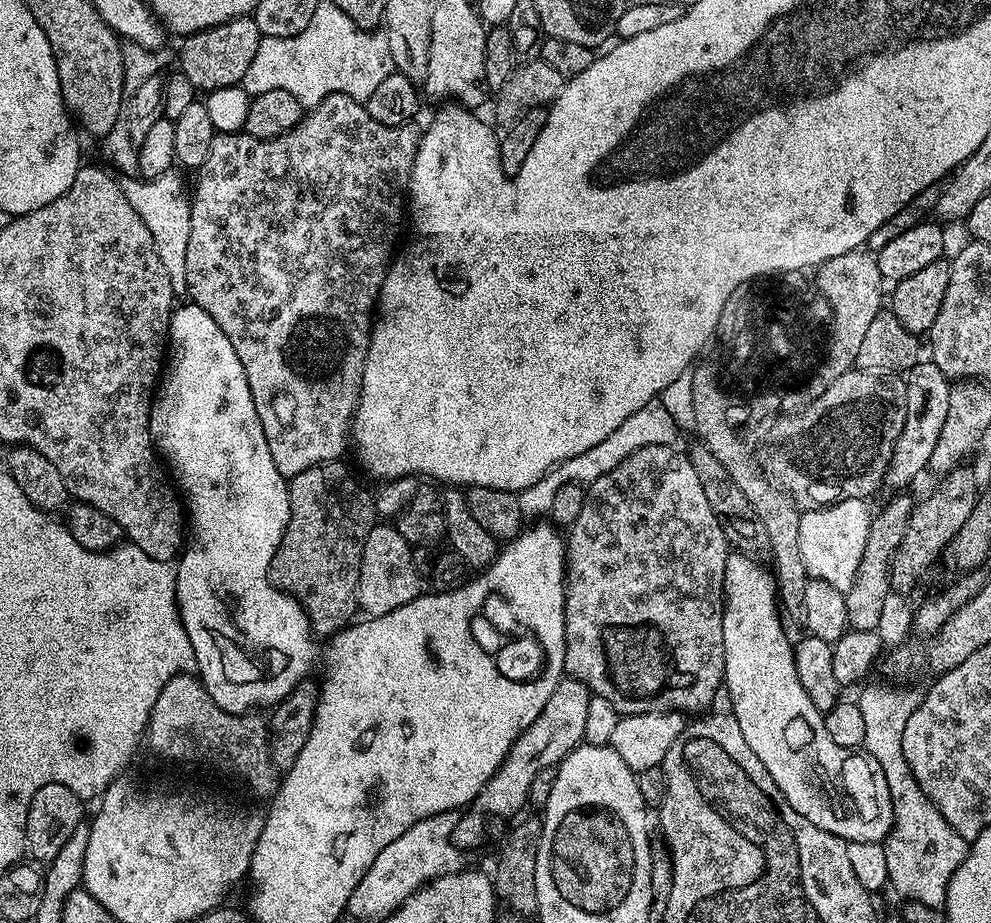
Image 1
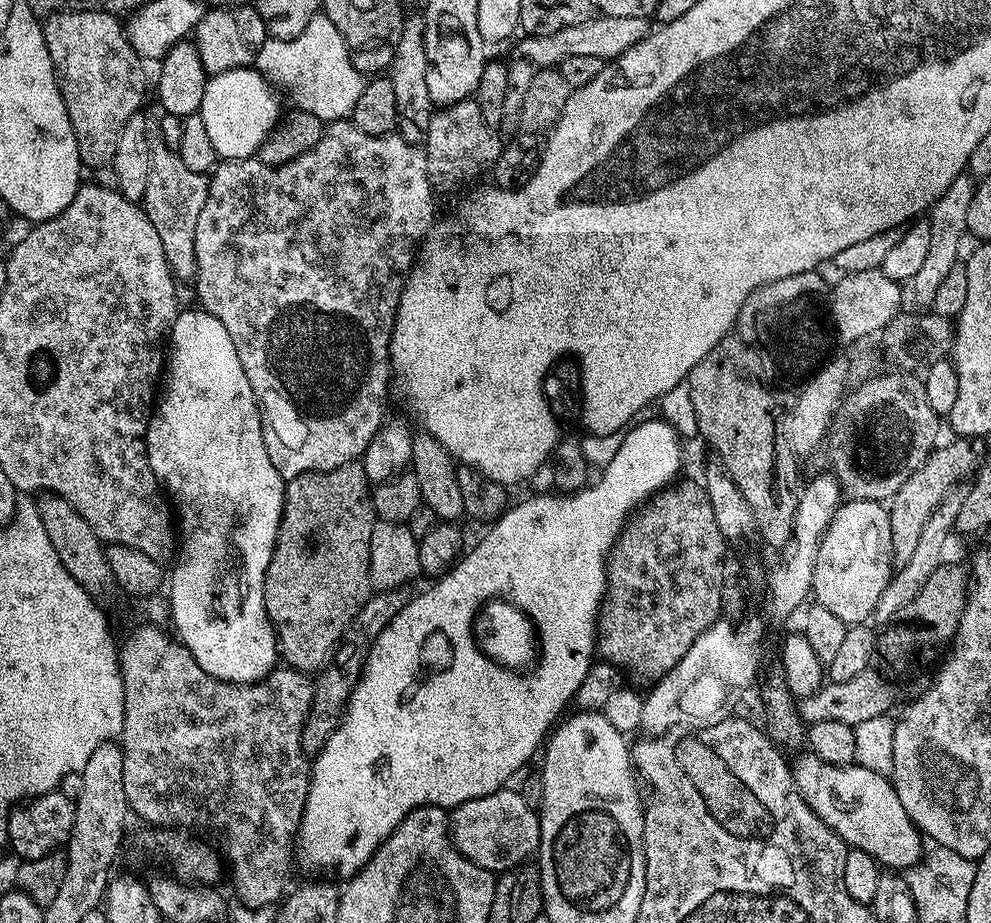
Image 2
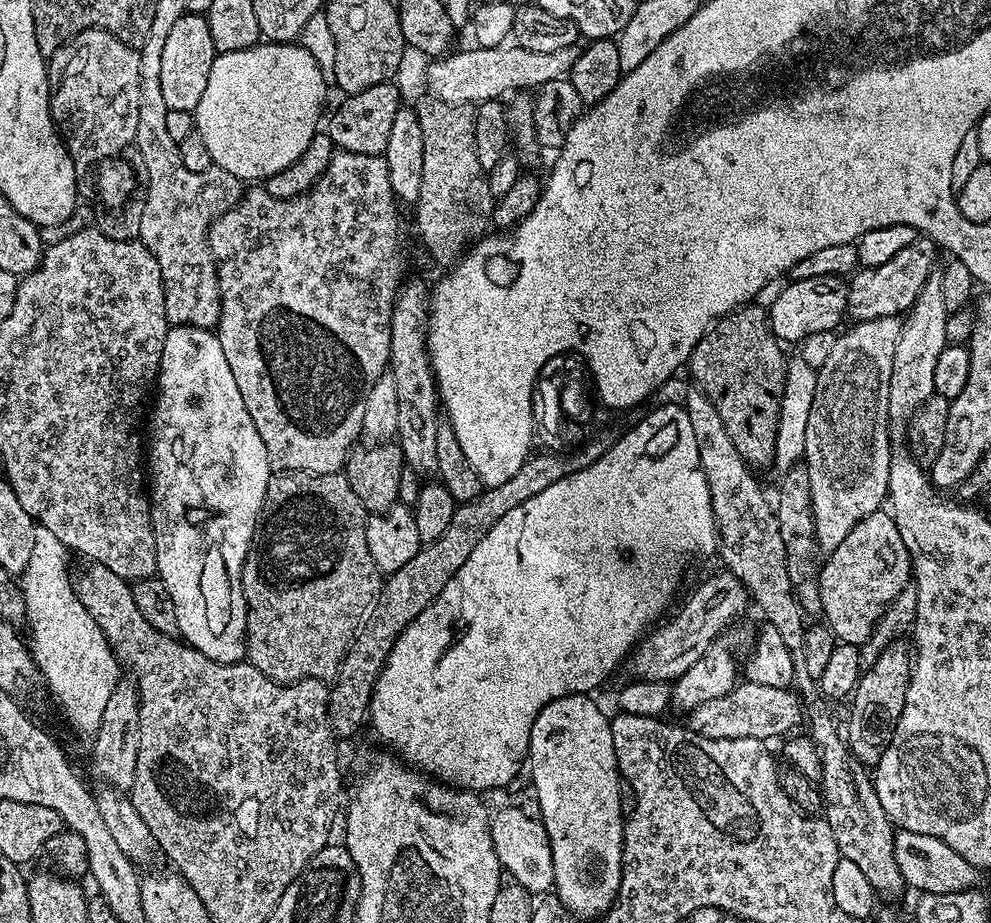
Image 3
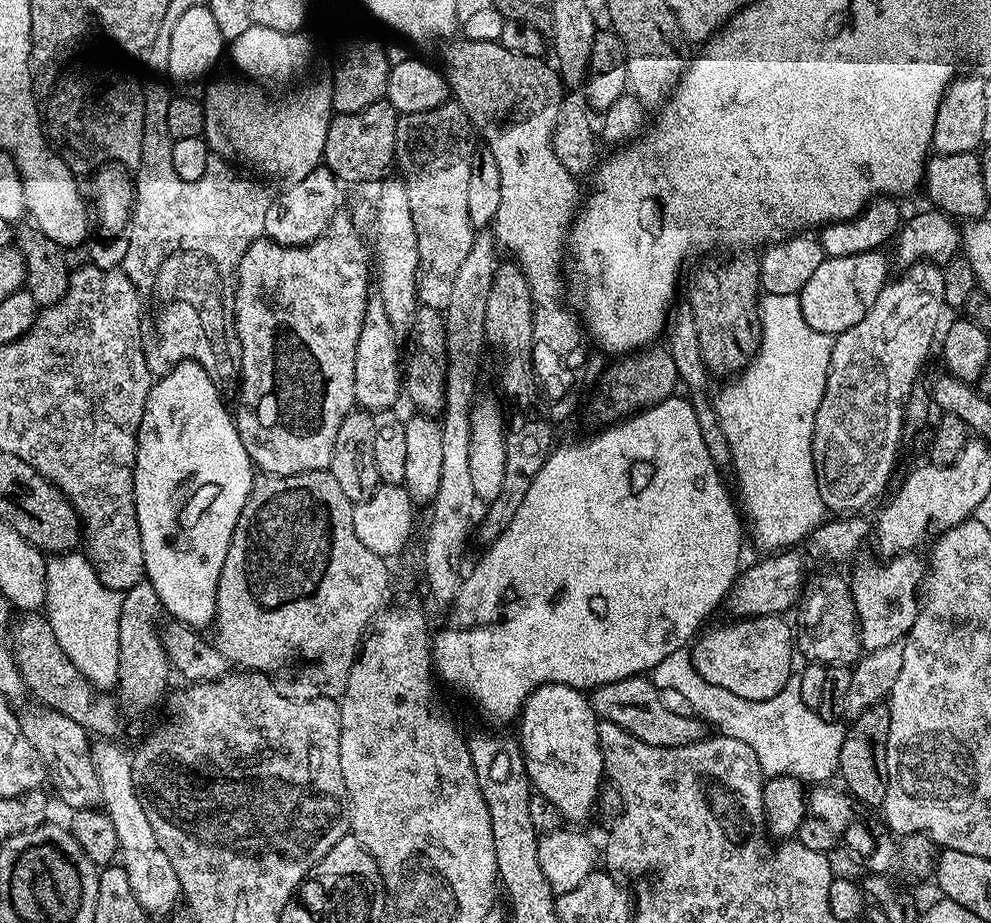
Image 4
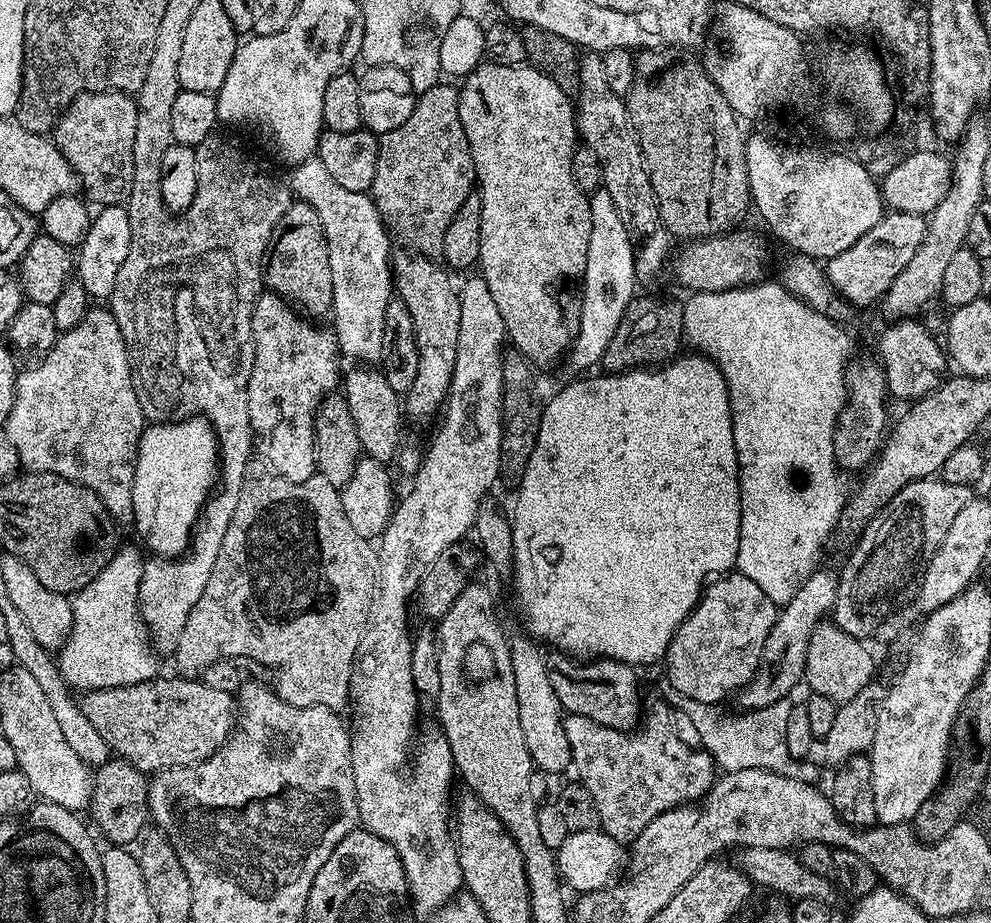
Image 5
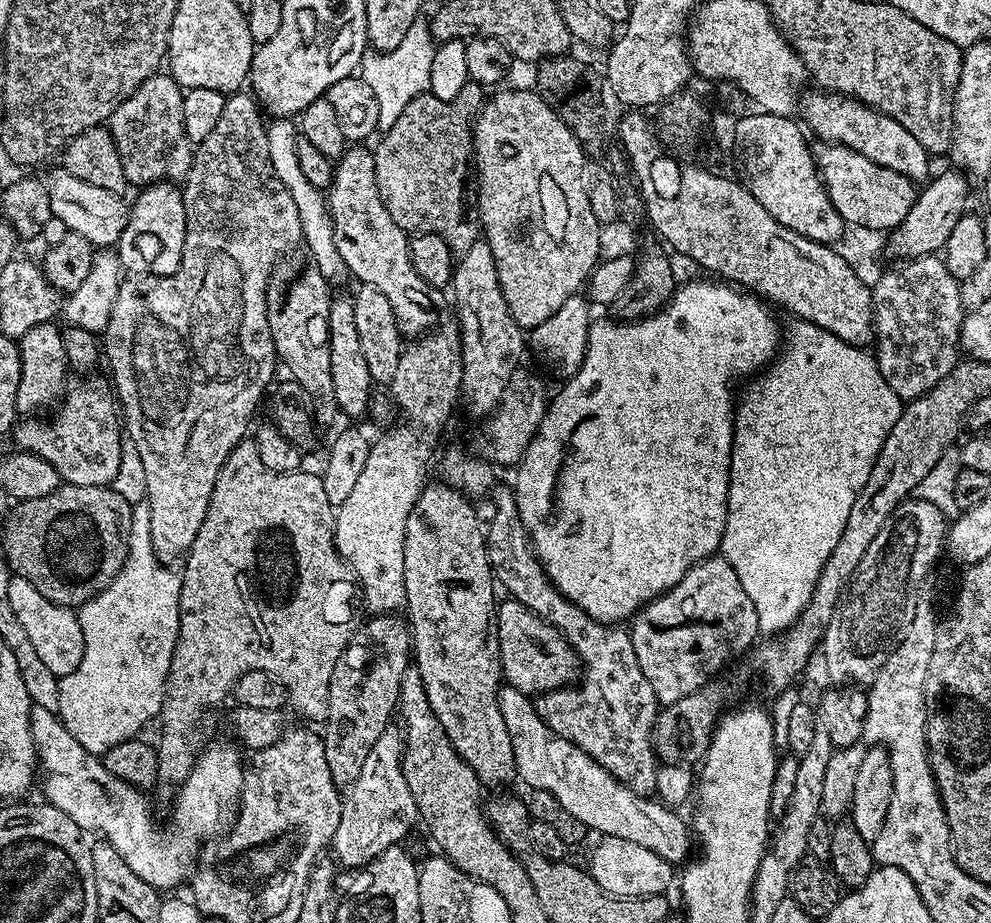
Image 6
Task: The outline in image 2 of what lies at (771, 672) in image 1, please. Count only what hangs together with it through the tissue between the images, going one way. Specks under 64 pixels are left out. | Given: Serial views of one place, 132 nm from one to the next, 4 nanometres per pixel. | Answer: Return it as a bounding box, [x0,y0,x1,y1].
[791,754,922,870]

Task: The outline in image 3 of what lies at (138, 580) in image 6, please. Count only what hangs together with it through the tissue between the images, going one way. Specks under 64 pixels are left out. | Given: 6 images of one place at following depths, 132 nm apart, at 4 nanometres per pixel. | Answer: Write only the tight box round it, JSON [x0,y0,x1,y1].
[19,527,122,736]

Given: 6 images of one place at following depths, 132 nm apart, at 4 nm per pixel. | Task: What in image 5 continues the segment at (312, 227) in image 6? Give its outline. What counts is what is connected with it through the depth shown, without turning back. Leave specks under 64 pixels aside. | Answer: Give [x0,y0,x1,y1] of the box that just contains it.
[290,158,394,362]

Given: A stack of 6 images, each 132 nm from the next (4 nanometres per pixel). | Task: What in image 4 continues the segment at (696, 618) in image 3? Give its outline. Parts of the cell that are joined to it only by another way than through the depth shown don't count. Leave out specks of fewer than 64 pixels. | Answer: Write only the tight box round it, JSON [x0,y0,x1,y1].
[723,550,806,617]

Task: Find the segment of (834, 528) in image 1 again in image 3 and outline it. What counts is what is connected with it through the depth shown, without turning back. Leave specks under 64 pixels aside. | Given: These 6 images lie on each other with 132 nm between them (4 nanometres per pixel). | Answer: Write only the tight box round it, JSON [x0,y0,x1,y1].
[818,510,913,645]

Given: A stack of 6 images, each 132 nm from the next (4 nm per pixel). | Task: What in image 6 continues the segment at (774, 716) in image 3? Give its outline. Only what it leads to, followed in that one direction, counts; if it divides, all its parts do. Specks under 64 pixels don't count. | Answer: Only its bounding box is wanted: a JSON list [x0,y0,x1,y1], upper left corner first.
[496,598,582,698]

